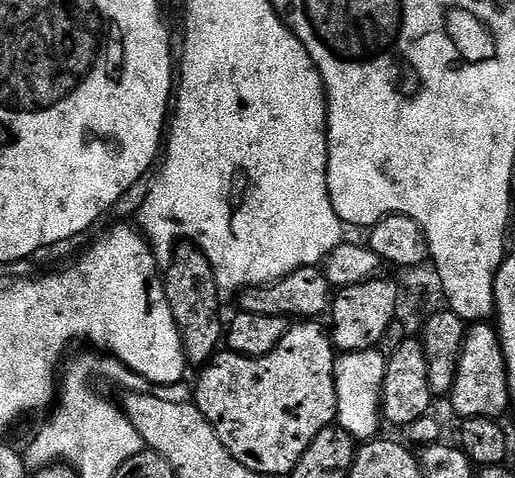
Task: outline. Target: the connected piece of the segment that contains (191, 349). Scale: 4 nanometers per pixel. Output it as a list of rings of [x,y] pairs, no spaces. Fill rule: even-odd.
[[[179,244],[171,255],[171,265],[166,267],[163,287],[169,300],[169,308],[173,312],[173,320],[177,324],[179,334],[183,337],[183,351],[192,367],[202,368],[215,357],[225,338],[225,318],[219,315],[219,297],[221,291],[217,284],[217,276],[209,264],[209,260],[194,244]]]

